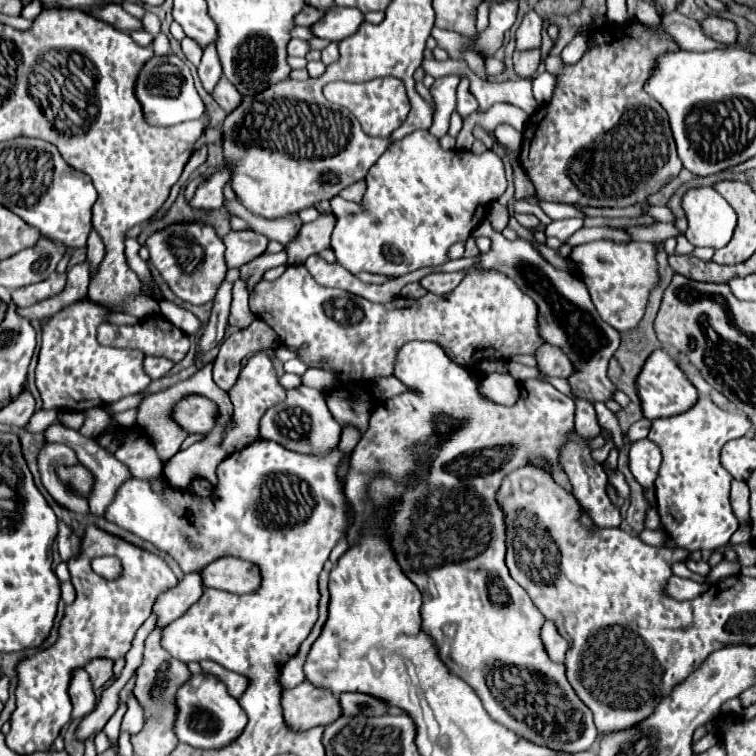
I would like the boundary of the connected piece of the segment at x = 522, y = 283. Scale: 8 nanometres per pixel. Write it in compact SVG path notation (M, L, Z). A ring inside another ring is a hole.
M484 220L472 232L472 236L486 236L492 242L490 250L482 254L482 262L476 268L478 270L494 268L494 270L504 272L512 280L516 280L520 290L538 304L538 320L540 320L542 338L548 344L560 346L570 356L572 364L578 370L574 376L568 378L572 384L572 390L578 396L576 398L576 432L578 436L586 440L596 438L600 434L600 424L596 424L596 412L594 412L592 400L610 400L618 392L618 388L608 380L606 370L602 368L602 364L606 364L606 358L602 358L600 352L620 348L620 342L622 342L620 332L600 318L598 310L594 308L590 300L590 292L586 284L582 284L582 280L576 274L558 270L552 264L548 264L540 256L540 252L532 246L530 240L526 238L508 240L502 236L502 232L494 230L488 220Z

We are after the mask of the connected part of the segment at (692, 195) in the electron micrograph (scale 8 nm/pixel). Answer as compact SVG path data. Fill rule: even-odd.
M694 188L684 196L688 218L686 238L692 246L722 248L730 242L736 228L736 212L714 188Z

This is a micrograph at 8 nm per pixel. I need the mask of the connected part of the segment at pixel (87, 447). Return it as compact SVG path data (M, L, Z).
M56 420L54 424L50 424L50 426L46 428L44 438L46 438L48 442L62 442L62 444L68 444L70 448L74 448L76 454L78 454L78 460L80 460L84 466L88 466L90 472L96 476L96 484L94 484L94 490L92 490L92 494L90 494L90 512L92 512L94 516L102 516L104 510L106 510L106 506L108 506L110 500L114 498L118 486L120 486L124 480L130 478L128 468L126 468L124 464L120 464L120 462L118 462L112 454L108 454L104 448L100 448L98 444L94 444L96 440L82 436L78 430L66 428L60 420Z

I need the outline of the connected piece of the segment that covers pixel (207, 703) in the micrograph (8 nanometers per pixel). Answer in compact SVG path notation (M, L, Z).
M192 674L182 688L176 692L176 722L174 734L180 742L196 748L222 748L234 738L238 738L246 726L246 714L238 700L228 694L226 684L212 674Z

